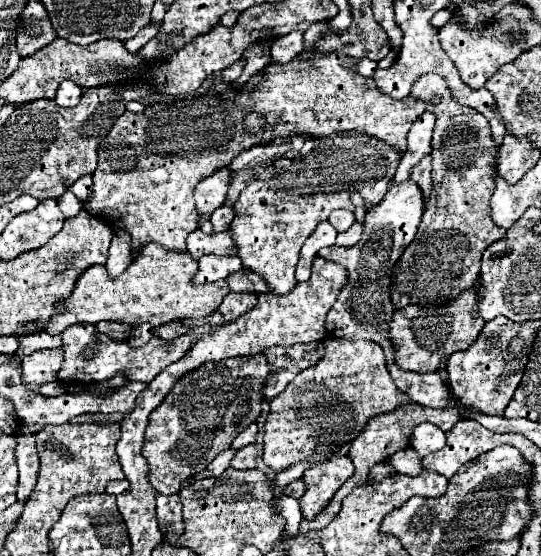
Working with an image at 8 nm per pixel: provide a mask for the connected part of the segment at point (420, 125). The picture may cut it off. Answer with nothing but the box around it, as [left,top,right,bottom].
[394,111,436,183]

